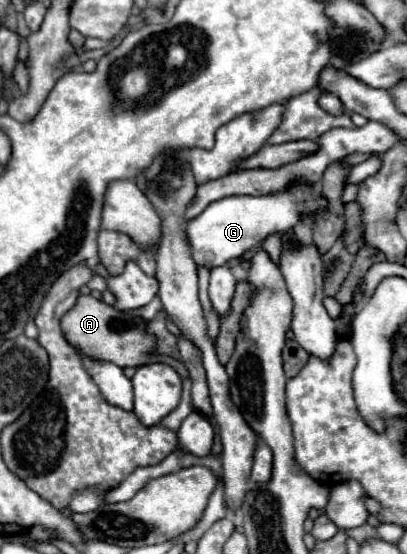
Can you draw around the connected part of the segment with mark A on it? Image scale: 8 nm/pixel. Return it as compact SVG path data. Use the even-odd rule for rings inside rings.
M80 296L76 306L64 314L62 318L62 328L64 328L64 336L66 340L80 348L80 352L98 358L98 360L106 360L112 362L120 368L124 366L144 366L148 362L164 362L170 364L181 378L188 378L189 374L182 362L164 356L164 354L156 354L156 336L150 334L148 322L138 318L138 316L130 316L130 312L120 312L114 306L104 304L102 300L96 300L94 296ZM124 316L126 316L126 328L124 328Z

